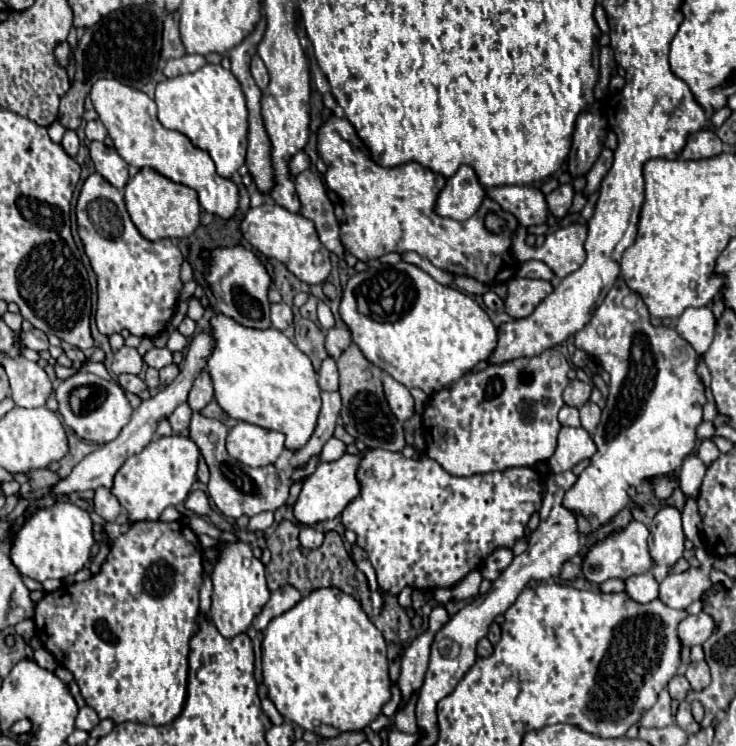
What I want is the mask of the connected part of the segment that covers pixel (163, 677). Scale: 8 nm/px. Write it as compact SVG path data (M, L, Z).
M134 522L126 534L120 534L110 542L110 552L100 568L98 574L90 576L84 582L74 584L62 584L54 592L46 592L44 598L36 604L34 612L34 624L36 624L36 636L40 638L42 646L54 656L56 664L64 666L72 672L74 682L80 686L80 694L84 702L96 710L100 720L110 718L114 724L120 722L140 722L140 724L154 724L164 726L170 724L184 708L186 700L186 686L188 686L188 642L192 634L196 632L196 616L198 616L198 592L200 592L200 572L202 572L202 546L196 538L196 534L190 530L184 522Z

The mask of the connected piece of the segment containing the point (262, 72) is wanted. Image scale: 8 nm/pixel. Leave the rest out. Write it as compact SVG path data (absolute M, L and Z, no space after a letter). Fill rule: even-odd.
M252 56L250 70L252 70L252 76L254 76L258 88L264 90L264 88L268 86L268 72L266 72L266 66L264 66L264 62L260 60L260 56Z

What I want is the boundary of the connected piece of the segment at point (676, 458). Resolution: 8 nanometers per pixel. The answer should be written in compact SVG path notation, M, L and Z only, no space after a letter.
M622 278L616 280L604 302L594 312L592 320L574 336L576 348L584 350L592 358L598 358L602 368L610 374L610 394L606 400L606 408L602 410L602 420L592 436L596 444L596 454L590 458L590 464L578 474L578 480L564 494L562 506L576 514L576 526L580 534L580 544L600 532L600 528L624 510L630 502L628 488L638 486L644 480L666 476L670 480L678 480L680 466L688 454L692 454L696 446L696 430L702 424L702 406L706 404L704 382L696 374L700 354L680 338L680 334L672 328L652 326L648 308L632 292Z

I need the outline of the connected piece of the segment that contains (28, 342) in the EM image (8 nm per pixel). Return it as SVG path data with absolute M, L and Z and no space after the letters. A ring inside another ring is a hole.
M32 328L30 332L24 332L22 334L22 338L24 338L24 346L26 348L32 348L32 350L36 350L36 352L40 352L40 350L48 350L48 336L42 332L42 330L36 330L36 328Z

